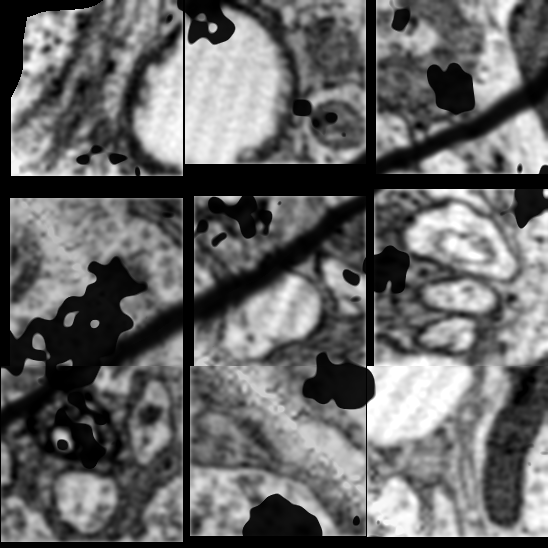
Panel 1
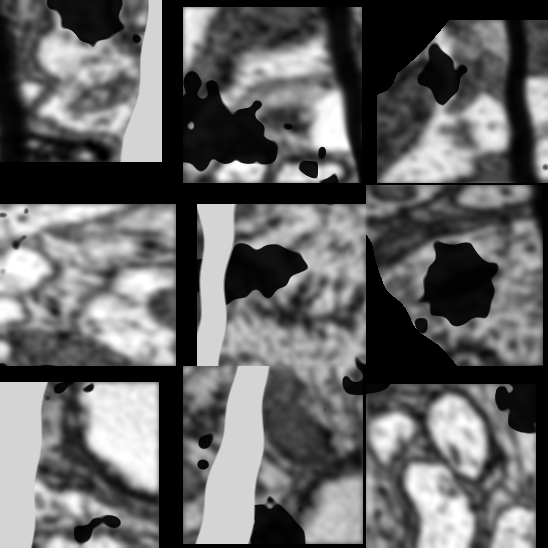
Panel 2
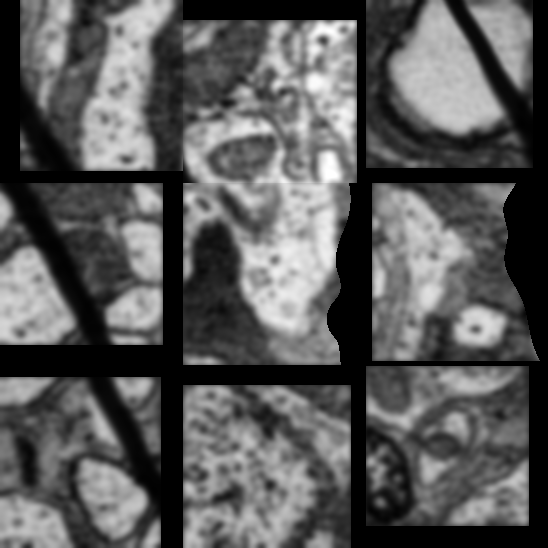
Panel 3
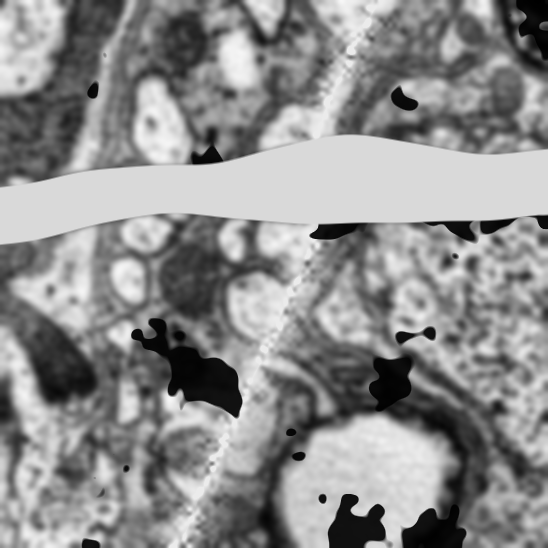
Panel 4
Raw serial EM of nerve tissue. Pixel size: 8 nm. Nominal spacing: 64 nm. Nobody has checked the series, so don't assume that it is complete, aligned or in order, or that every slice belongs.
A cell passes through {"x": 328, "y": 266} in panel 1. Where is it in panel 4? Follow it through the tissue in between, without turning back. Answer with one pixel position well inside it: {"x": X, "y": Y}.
{"x": 232, "y": 235}

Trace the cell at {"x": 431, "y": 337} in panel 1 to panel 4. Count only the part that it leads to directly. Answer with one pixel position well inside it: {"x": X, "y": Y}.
{"x": 157, "y": 128}

